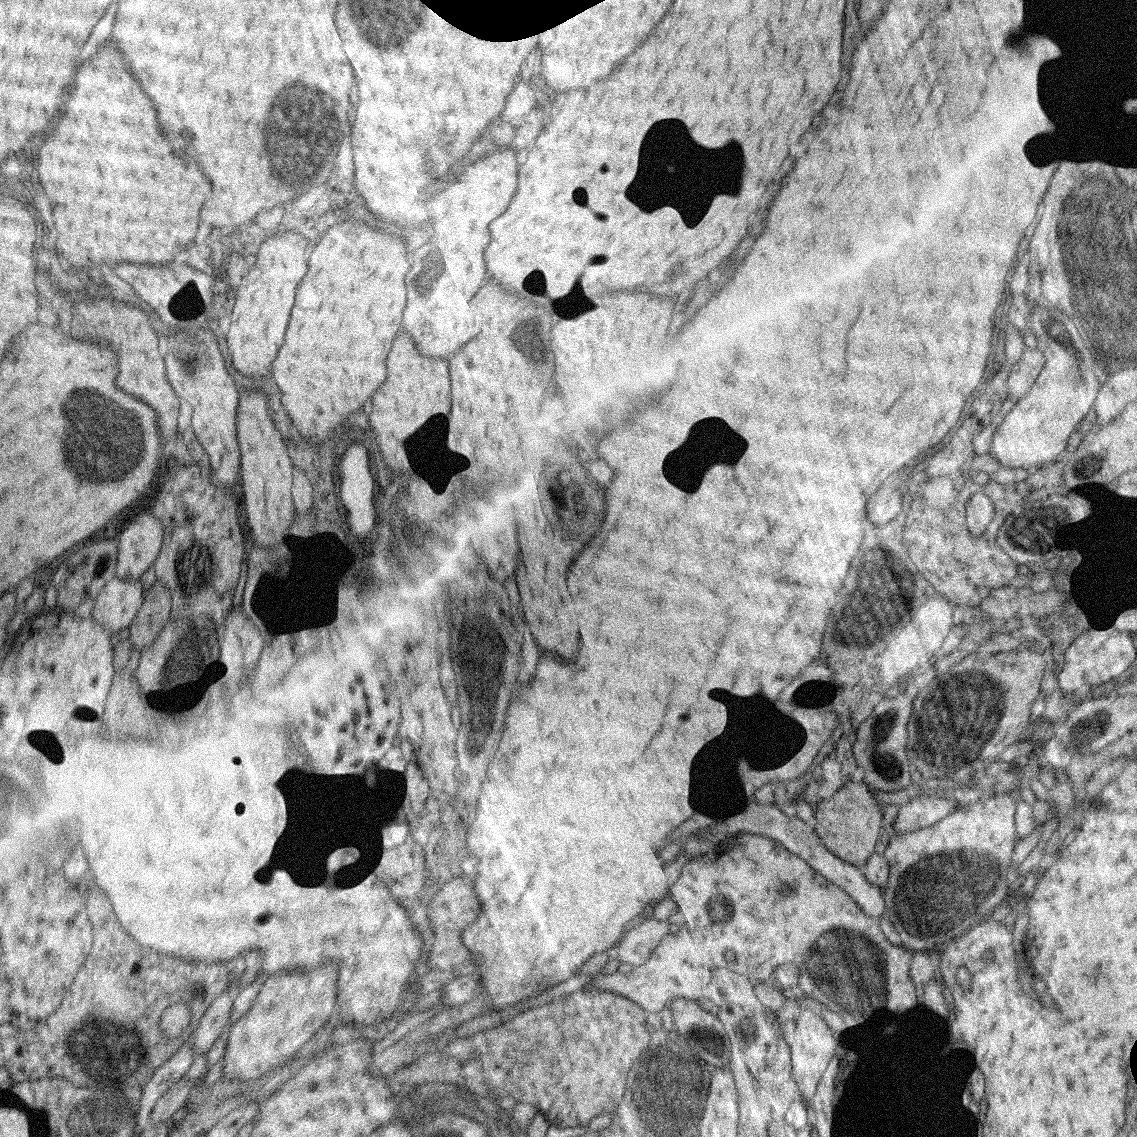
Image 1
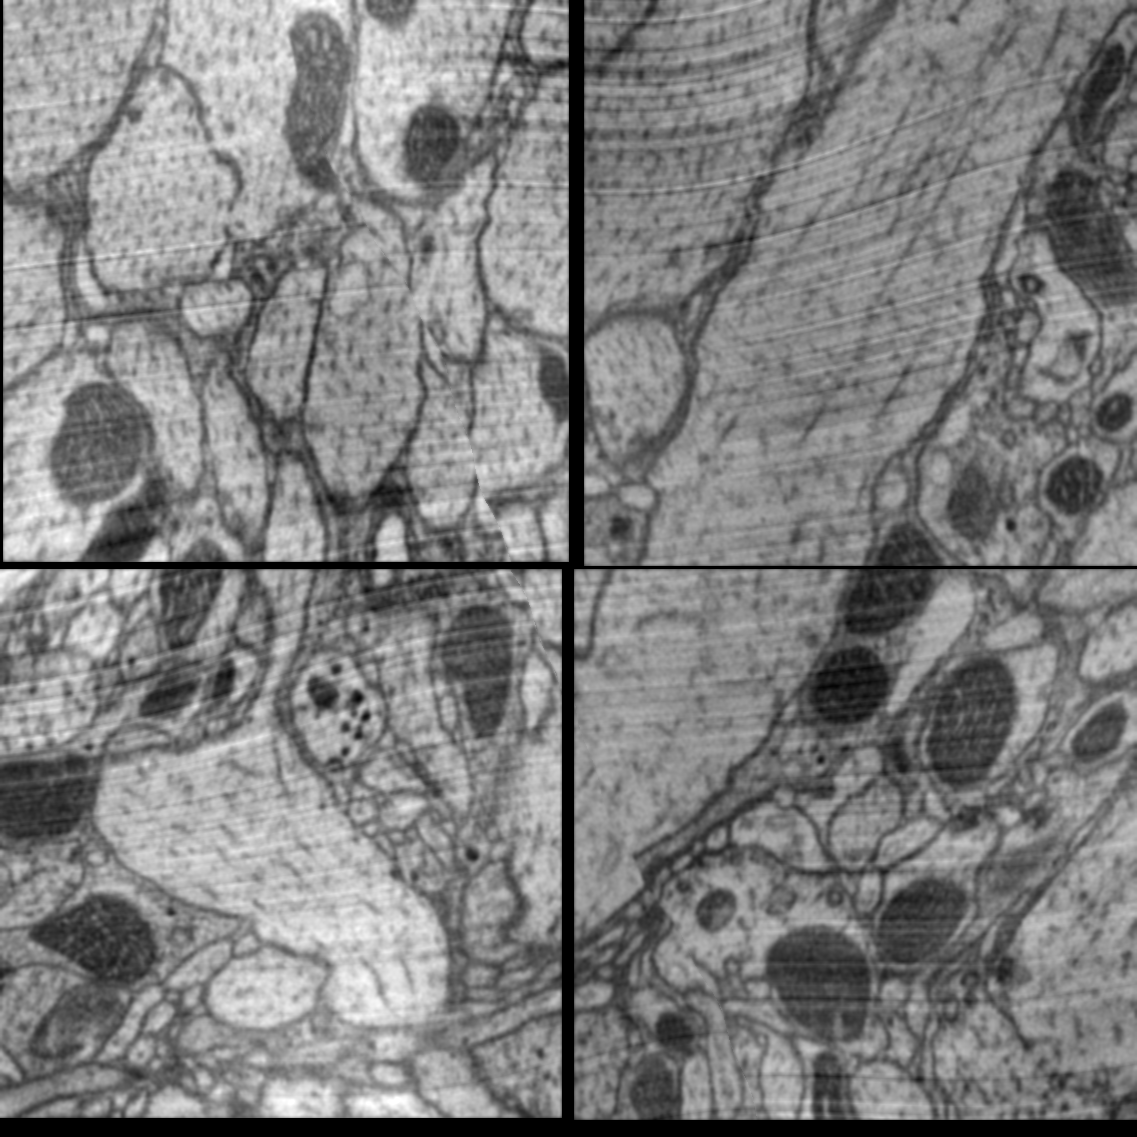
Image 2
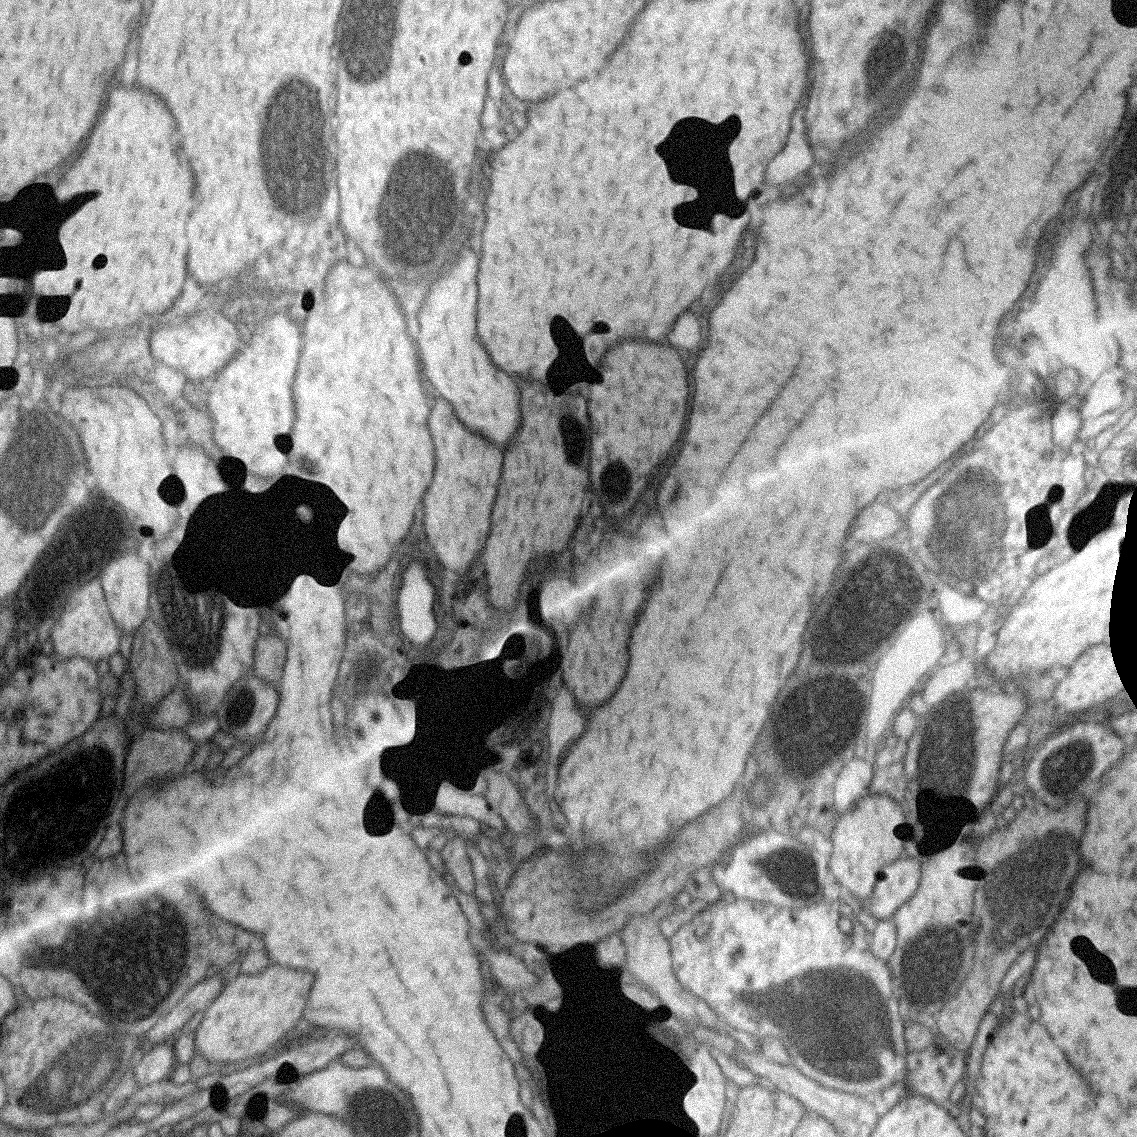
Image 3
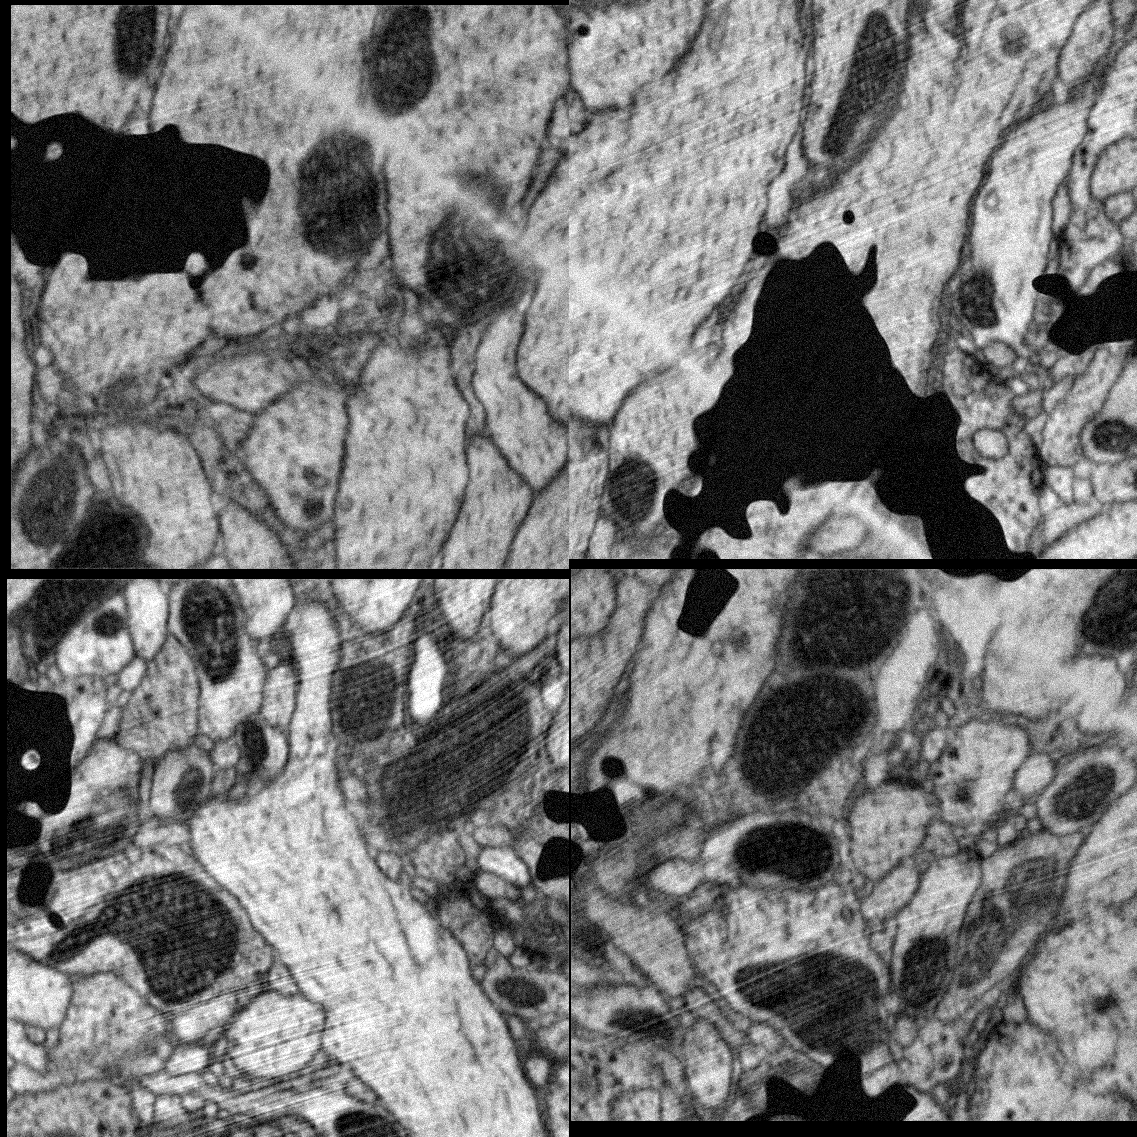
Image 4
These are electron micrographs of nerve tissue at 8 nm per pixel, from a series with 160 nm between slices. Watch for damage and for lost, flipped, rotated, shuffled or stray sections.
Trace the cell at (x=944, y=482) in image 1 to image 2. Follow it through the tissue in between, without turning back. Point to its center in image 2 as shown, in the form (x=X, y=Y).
(x=1000, y=548)

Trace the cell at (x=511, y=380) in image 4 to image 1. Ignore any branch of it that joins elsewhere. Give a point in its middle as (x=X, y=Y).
(x=452, y=296)

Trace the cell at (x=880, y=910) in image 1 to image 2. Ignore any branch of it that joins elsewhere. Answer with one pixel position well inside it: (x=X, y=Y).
(x=789, y=836)

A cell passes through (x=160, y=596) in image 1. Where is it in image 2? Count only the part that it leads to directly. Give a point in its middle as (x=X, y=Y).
(x=141, y=654)

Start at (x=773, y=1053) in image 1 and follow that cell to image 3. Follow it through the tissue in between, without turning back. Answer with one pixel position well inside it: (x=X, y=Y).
(x=649, y=955)

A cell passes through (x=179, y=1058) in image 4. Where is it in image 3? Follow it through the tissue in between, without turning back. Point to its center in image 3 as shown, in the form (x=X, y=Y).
(x=159, y=1063)

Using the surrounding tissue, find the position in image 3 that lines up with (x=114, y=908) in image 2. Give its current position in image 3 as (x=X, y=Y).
(x=133, y=923)

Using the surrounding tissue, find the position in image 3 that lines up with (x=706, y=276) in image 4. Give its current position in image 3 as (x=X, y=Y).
(x=687, y=285)

